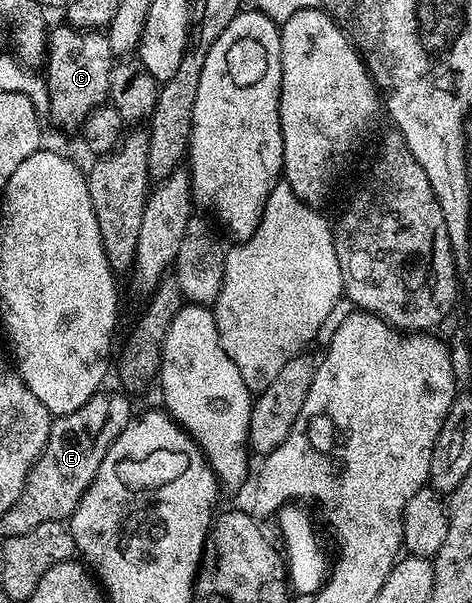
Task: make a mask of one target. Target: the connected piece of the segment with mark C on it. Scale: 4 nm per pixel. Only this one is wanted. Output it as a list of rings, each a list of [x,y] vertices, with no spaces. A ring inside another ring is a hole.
[[[60,23],[47,35],[45,78],[49,93],[49,117],[63,129],[78,130],[94,109],[108,100],[113,58],[103,31],[84,31]]]

